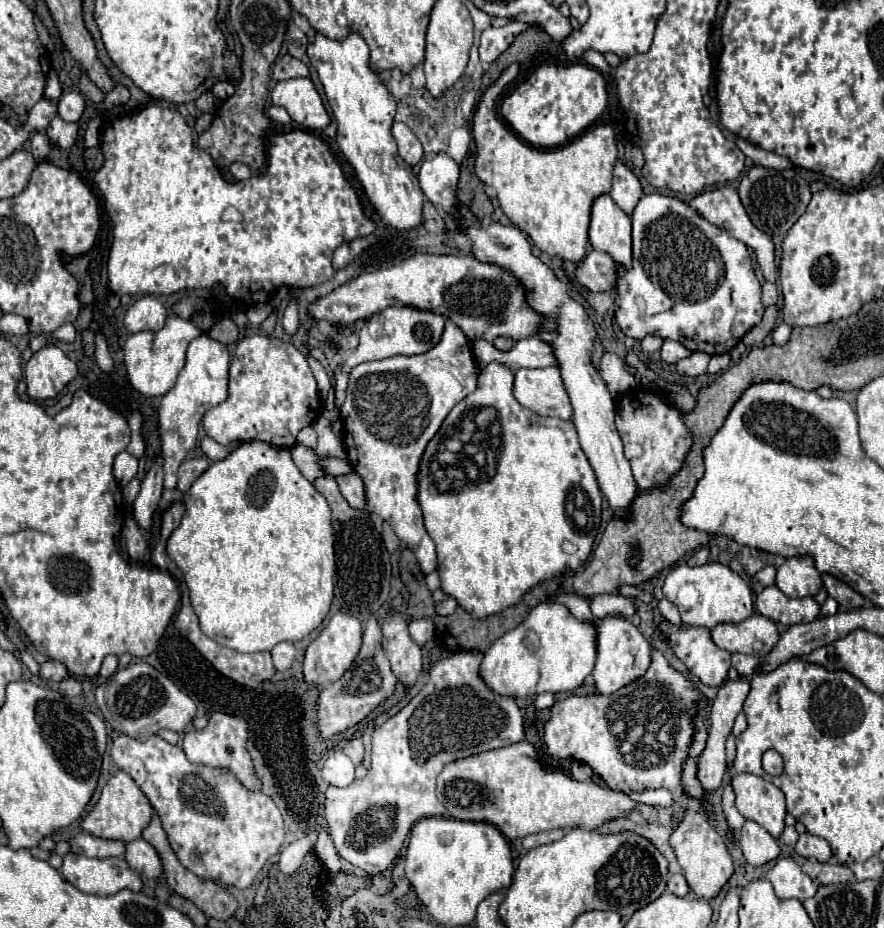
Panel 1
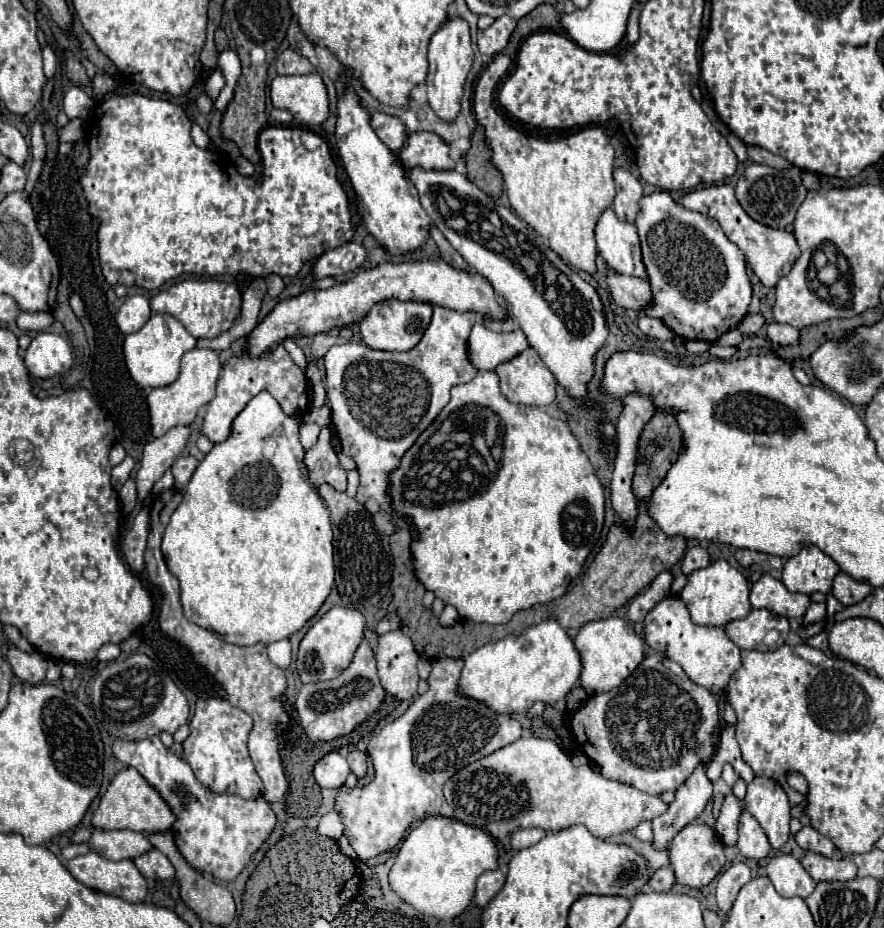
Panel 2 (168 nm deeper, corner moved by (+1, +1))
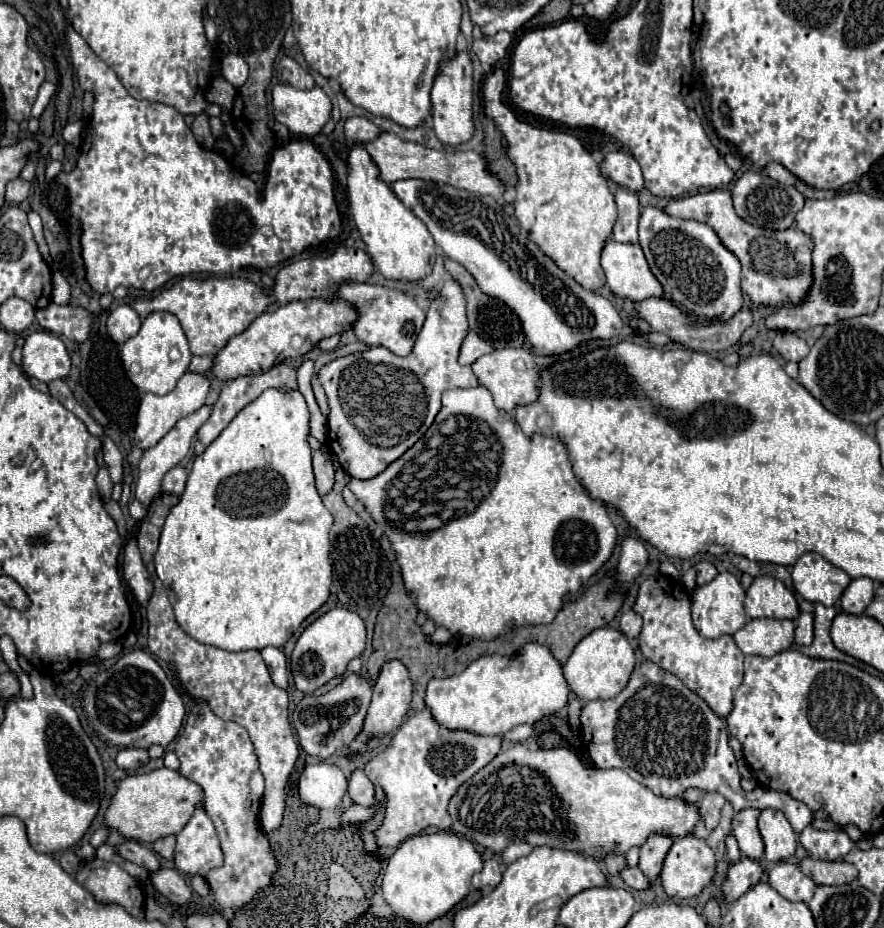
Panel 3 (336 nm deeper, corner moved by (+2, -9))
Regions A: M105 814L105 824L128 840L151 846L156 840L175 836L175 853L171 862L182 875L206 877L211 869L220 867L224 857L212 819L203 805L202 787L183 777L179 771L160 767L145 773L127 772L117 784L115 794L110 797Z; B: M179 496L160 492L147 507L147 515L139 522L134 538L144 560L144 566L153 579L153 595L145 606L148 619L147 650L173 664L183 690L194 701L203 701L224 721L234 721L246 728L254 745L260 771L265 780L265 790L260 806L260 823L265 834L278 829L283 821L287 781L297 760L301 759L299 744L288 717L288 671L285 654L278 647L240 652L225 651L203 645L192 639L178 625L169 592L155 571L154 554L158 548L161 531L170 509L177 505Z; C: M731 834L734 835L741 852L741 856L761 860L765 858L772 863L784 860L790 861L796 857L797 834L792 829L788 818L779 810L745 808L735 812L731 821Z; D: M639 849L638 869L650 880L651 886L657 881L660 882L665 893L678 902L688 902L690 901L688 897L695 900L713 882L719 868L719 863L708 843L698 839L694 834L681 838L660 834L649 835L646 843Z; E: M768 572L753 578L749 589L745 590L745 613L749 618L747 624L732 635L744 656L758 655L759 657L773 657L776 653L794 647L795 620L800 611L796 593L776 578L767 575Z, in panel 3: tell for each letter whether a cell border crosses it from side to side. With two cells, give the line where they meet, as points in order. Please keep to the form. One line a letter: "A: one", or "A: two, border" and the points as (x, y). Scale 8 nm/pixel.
A: two, border (200, 806), (198, 805), (193, 810), (189, 820), (175, 836)
B: two, border (260, 651), (260, 656), (271, 680), (278, 687), (285, 690)
C: two, border (761, 810), (757, 817), (757, 826), (764, 845), (763, 857)
D: two, border (675, 838), (664, 856), (658, 880)
E: two, border (749, 618), (772, 616), (774, 618), (789, 618), (793, 621)

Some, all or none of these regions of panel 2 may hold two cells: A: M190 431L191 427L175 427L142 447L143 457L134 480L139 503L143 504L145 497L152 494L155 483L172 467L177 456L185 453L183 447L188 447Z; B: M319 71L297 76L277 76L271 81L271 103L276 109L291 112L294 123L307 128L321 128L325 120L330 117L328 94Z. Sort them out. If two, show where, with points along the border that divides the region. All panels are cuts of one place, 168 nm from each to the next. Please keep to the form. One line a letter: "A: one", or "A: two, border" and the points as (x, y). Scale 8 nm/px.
A: one
B: one

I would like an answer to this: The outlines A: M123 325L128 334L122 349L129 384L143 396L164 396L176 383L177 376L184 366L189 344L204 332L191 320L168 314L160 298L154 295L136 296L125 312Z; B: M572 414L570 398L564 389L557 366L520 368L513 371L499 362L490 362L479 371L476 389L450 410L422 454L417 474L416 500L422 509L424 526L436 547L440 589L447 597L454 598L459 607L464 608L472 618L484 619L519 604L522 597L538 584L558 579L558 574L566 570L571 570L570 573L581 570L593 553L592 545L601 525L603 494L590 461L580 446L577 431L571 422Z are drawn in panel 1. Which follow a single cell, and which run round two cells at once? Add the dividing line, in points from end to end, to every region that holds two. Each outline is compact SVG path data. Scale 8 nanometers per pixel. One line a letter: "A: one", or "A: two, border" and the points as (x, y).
A: two, border (168, 314), (165, 317), (163, 326), (159, 329), (155, 331), (142, 330), (128, 335)
B: two, border (514, 371), (512, 393), (513, 397), (522, 406), (541, 415), (570, 420)

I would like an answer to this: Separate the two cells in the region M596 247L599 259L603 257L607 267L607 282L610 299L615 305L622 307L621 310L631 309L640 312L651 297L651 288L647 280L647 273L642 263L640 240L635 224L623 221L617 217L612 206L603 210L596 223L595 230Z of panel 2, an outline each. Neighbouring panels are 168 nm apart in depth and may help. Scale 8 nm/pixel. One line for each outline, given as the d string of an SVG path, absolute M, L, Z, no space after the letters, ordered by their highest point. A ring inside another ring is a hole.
M610 206L599 216L594 234L599 259L603 257L608 267L623 275L647 279L634 223L617 217Z
M607 267L605 281L613 305L617 303L621 310L640 312L649 303L651 288L647 279L623 275Z

